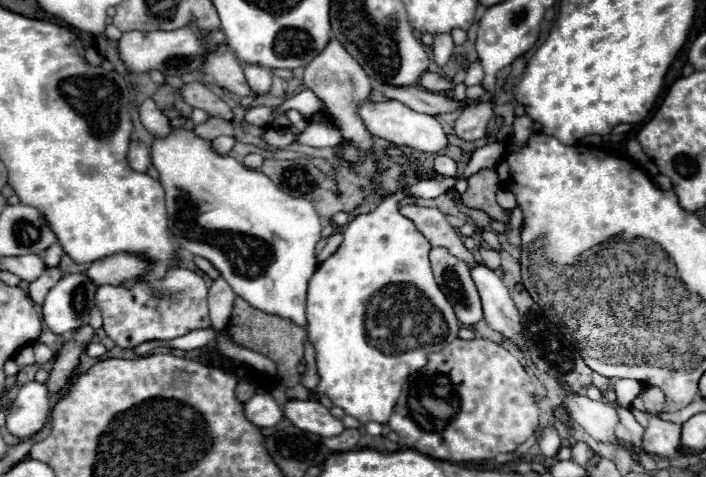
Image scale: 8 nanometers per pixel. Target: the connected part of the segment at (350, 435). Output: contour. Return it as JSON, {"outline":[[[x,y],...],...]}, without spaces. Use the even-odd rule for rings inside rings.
{"outline":[[[344,429],[344,433],[326,439],[324,445],[332,451],[350,451],[350,449],[356,449],[358,439],[360,439],[360,433],[356,429]]]}

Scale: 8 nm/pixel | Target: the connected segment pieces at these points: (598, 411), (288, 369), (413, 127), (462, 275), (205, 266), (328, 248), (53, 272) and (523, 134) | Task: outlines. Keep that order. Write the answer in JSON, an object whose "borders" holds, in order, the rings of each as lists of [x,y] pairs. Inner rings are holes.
{"borders":[[[[568,393],[566,405],[572,419],[576,419],[586,429],[586,433],[592,435],[596,441],[620,445],[614,433],[620,419],[614,407],[610,407],[604,401],[590,401],[588,397],[580,397],[574,393]]],[[[236,297],[234,311],[232,311],[226,331],[234,343],[270,357],[276,363],[280,377],[296,377],[296,365],[302,361],[302,355],[304,355],[302,347],[306,341],[306,333],[302,333],[304,329],[300,329],[292,321],[276,317],[276,315],[266,315],[266,313],[254,309],[252,305],[248,305],[244,299]],[[290,331],[294,331],[294,333],[290,333]]],[[[366,99],[362,103],[358,103],[358,115],[362,117],[366,129],[380,139],[386,139],[388,143],[394,143],[398,147],[412,147],[416,151],[426,151],[426,153],[438,153],[446,143],[448,137],[442,131],[442,125],[436,117],[432,115],[424,115],[424,113],[416,113],[412,109],[408,109],[404,103],[388,99],[388,101],[372,101]]],[[[440,247],[432,249],[430,263],[434,269],[434,277],[448,301],[452,303],[460,323],[466,327],[474,327],[478,321],[482,321],[482,303],[470,277],[468,265]]],[[[194,257],[194,263],[196,263],[196,267],[198,267],[200,271],[204,271],[210,279],[218,279],[218,277],[220,277],[220,273],[216,273],[214,265],[212,265],[210,261],[206,261],[204,257]]],[[[332,233],[332,235],[326,239],[326,245],[324,245],[324,249],[320,251],[320,255],[318,255],[318,263],[324,263],[324,261],[340,247],[340,243],[342,243],[342,233]]],[[[58,267],[54,269],[46,269],[36,281],[30,283],[30,299],[36,303],[36,305],[42,305],[48,289],[52,289],[52,285],[56,285],[56,281],[60,281],[62,277],[62,271]]],[[[522,115],[522,117],[514,117],[514,141],[524,145],[526,139],[530,137],[530,125],[532,125],[532,119],[528,115]]]]}

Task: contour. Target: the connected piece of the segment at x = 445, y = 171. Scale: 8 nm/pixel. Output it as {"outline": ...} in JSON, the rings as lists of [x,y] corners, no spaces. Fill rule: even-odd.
{"outline":[[[436,155],[434,157],[434,171],[444,175],[444,177],[456,177],[458,169],[456,169],[456,161],[446,157],[446,155]]]}

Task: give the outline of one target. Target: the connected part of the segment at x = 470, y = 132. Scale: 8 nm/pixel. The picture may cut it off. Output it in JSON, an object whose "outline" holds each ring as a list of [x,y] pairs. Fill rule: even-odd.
{"outline":[[[478,101],[472,103],[468,109],[464,109],[454,123],[456,137],[462,141],[478,141],[486,135],[486,123],[494,115],[494,105],[490,101]]]}

